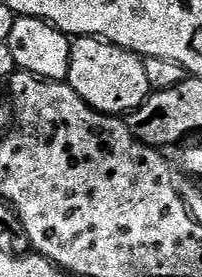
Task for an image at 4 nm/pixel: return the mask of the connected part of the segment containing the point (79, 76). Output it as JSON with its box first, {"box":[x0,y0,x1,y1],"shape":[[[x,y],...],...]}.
{"box":[66,37,152,117],"shape":[[[79,37],[72,42],[66,82],[70,83],[94,111],[116,117],[126,116],[128,111],[137,109],[137,105],[146,101],[152,92],[140,56],[118,47],[116,43],[108,43],[106,39],[94,37]]]}

